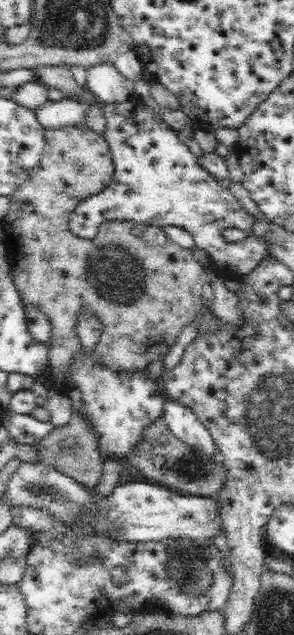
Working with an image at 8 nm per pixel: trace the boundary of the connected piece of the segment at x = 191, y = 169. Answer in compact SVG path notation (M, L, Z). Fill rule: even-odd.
M138 97L117 104L100 104L106 117L103 135L111 148L115 171L109 187L103 189L101 193L80 201L74 212L71 213L68 223L71 233L93 240L98 235L100 225L107 221L113 221L113 219L119 221L128 219L147 225L157 225L161 228L166 225L174 225L191 233L195 248L205 249L217 267L243 275L251 273L263 259L271 255L271 249L267 248L268 245L264 245L258 236L253 235L255 221L253 216L237 202L237 199L231 194L232 190L215 180L201 167L198 157L188 149L184 139L179 136L179 133L167 127L161 117L155 115ZM228 228L245 231L245 239L236 243L228 243L222 235L223 229Z

